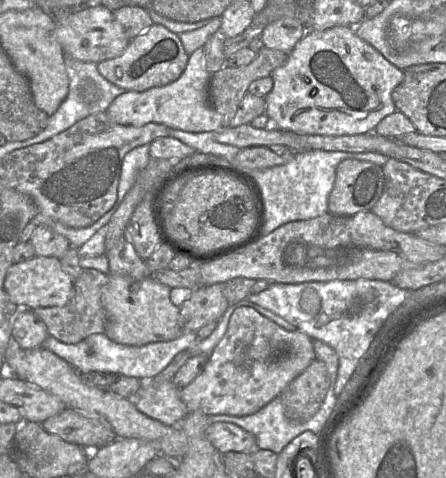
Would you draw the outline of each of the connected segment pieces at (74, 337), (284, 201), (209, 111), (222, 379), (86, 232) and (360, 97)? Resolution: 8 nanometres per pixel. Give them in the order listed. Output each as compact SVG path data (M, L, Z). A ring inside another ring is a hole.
M82 269L73 282L73 297L62 307L44 307L33 309L46 325L49 336L67 343L76 344L95 333L104 333L107 324L107 314L102 303L102 289L109 280L109 275L96 269Z
M313 150L296 153L287 163L260 170L246 170L260 186L264 203L264 224L258 240L279 226L308 220L328 212L328 198L336 180L336 169L345 159L357 159L383 166L388 156L378 152L343 152Z
M200 47L190 55L184 72L177 80L145 91L125 91L112 101L105 112L112 122L120 125L142 126L155 122L186 132L218 131L223 128L223 117L209 102L210 77L205 66L204 48Z
M240 307L231 316L228 330L211 352L205 368L180 390L180 397L188 413L254 414L280 396L315 358L313 339L307 334L285 330L255 309Z
M109 210L102 217L100 217L96 222L88 227L83 228L73 228L56 221L43 213L38 213L31 221L38 225L49 226L55 232L65 236L72 247L79 249L86 241L88 241L101 227L106 225L115 210Z
M335 26L323 30L306 30L304 37L288 53L287 61L271 73L273 79L273 88L265 96L266 115L269 117L271 125L274 128L291 131L297 134L306 135L325 135L325 136L343 136L360 135L374 132L377 124L386 116L396 111L392 100L392 91L403 81L404 70L391 64L380 52L373 46L361 39L351 26Z

